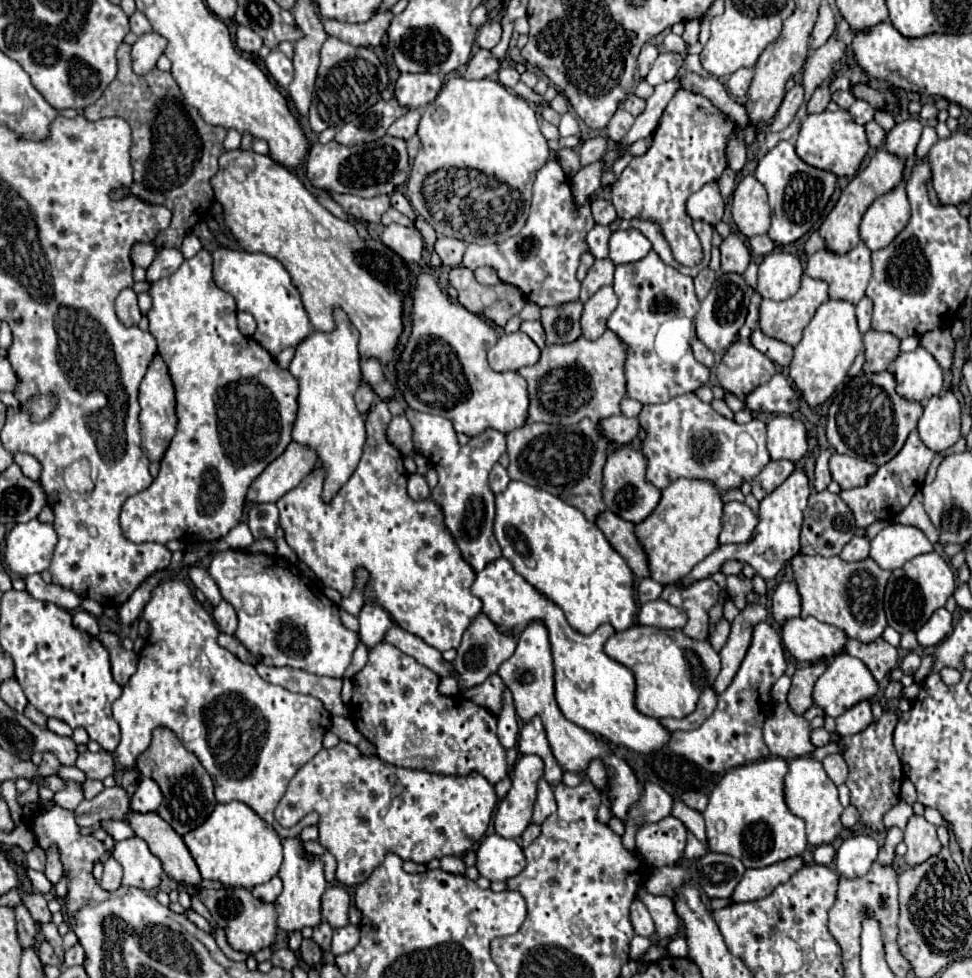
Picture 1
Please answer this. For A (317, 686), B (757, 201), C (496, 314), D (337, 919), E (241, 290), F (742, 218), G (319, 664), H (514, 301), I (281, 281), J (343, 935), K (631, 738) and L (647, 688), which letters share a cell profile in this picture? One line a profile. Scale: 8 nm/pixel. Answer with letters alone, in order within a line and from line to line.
A
B F
C H
D
E I
G
J
K
L

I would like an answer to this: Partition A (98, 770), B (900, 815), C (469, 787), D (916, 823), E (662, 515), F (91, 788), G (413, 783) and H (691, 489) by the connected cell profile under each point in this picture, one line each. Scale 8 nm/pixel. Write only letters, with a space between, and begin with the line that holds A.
A
B
C G
D
E H
F

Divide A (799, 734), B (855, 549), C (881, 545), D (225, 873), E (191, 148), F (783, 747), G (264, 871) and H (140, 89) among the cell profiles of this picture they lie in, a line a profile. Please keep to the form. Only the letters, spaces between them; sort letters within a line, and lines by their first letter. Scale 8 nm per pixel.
A F
B
C
D G
E H

